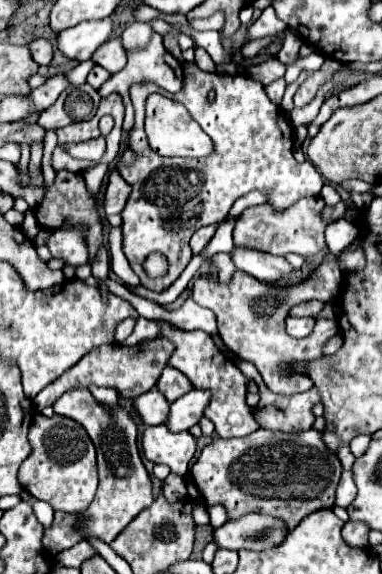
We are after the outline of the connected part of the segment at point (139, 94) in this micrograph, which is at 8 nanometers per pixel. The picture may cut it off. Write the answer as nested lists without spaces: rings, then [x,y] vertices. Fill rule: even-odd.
[[[195,67],[191,73],[185,71],[183,89],[175,95],[155,87],[155,83],[135,83],[129,93],[135,107],[135,127],[129,133],[129,147],[137,153],[137,161],[131,167],[117,165],[121,177],[131,185],[131,195],[121,211],[123,253],[143,287],[157,293],[169,287],[191,261],[189,239],[195,229],[203,227],[203,223],[221,223],[241,195],[253,189],[267,191],[269,203],[275,205],[275,209],[285,209],[301,197],[319,195],[323,187],[321,175],[311,163],[297,163],[293,159],[293,129],[289,121],[279,107],[267,99],[265,87],[251,77],[223,77],[203,73]],[[211,89],[215,91],[213,101],[209,101]],[[149,93],[161,93],[189,109],[191,117],[215,143],[215,151],[205,161],[183,161],[185,167],[163,167],[163,157],[151,151],[143,131],[143,105]],[[183,223],[193,223],[193,227],[185,227]],[[149,253],[165,255],[169,267],[163,277],[153,279],[143,273],[143,261]]]

